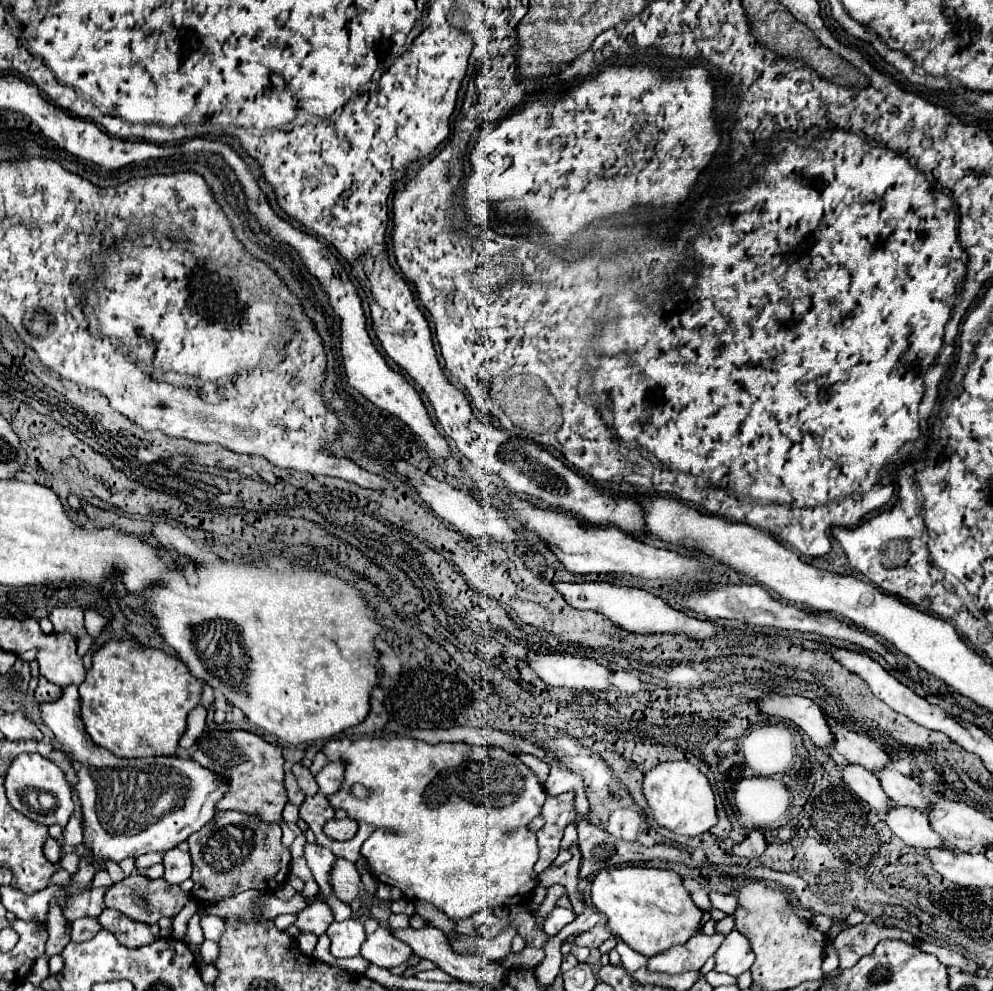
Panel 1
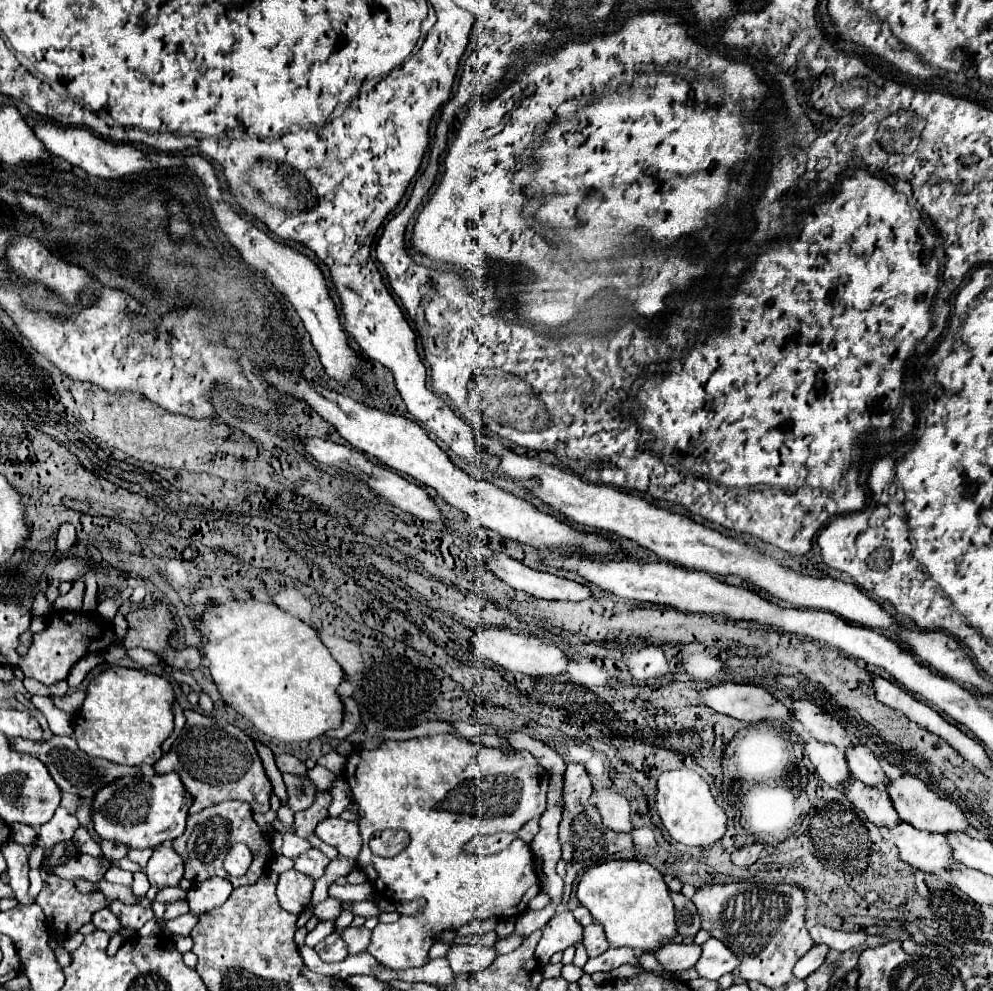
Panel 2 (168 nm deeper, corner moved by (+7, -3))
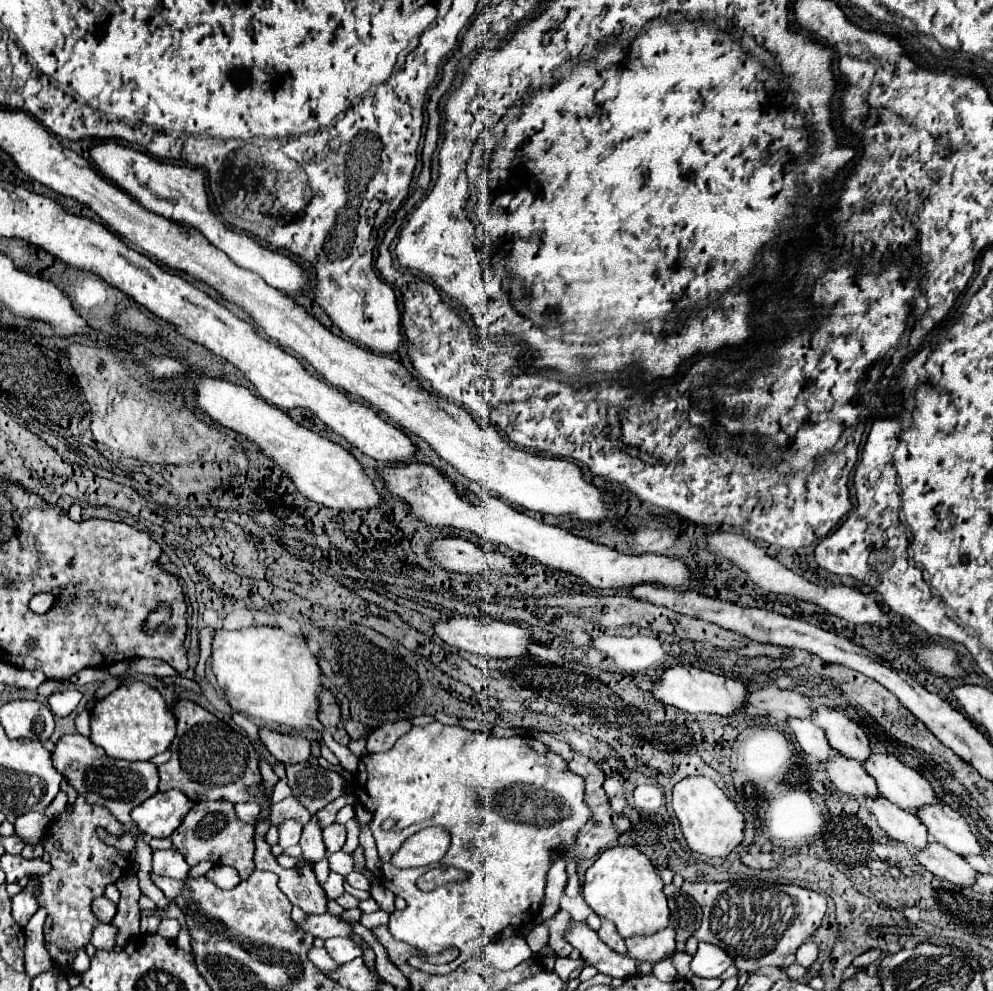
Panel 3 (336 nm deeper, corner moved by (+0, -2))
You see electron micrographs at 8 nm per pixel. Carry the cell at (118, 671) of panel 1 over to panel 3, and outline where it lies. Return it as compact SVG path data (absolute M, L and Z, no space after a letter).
M142 681L122 685L108 697L100 699L90 711L90 741L106 751L112 759L124 761L150 761L154 755L164 753L174 735L176 721L164 703L164 697Z

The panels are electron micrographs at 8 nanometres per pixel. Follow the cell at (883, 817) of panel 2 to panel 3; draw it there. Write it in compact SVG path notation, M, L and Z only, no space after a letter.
M838 753L838 755L822 761L822 765L828 771L830 781L842 793L852 795L858 801L864 797L876 797L876 793L878 793L876 783L872 781L872 777L868 777L868 773L864 773L864 769L858 761L848 759Z

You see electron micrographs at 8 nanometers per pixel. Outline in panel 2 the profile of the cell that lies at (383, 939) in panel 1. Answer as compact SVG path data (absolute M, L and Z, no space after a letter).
M349 926L343 934L347 946L349 946L349 956L357 956L357 954L363 954L367 952L369 948L369 942L371 942L371 932L361 926L361 928L355 928L355 926Z

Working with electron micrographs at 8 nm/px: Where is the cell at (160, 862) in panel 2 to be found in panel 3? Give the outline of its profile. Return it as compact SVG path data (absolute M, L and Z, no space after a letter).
M158 849L154 853L154 873L158 875L166 875L172 879L184 879L188 875L190 867L188 863L180 857L180 853L176 849Z

